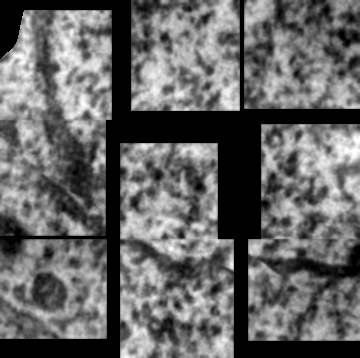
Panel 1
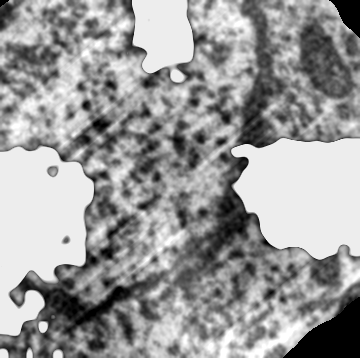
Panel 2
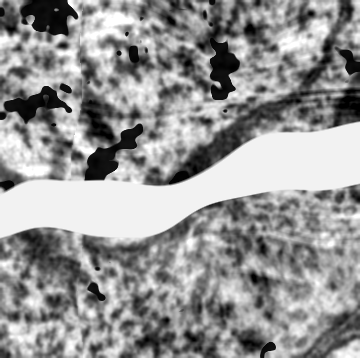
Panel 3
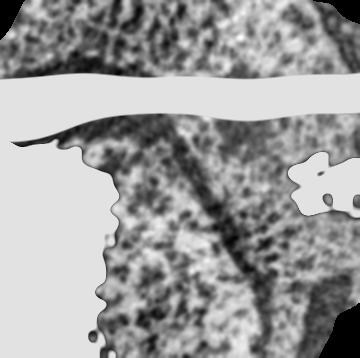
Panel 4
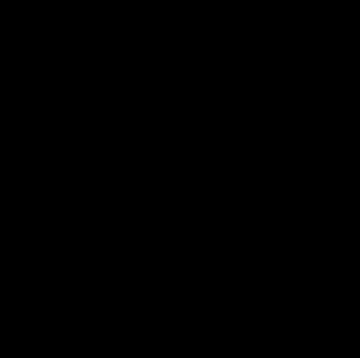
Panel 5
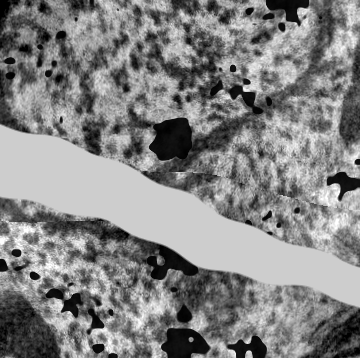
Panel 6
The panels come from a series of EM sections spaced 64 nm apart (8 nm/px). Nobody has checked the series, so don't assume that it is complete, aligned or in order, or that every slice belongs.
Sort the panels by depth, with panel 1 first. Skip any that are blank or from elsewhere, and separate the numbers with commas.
1, 2, 3, 4, 6

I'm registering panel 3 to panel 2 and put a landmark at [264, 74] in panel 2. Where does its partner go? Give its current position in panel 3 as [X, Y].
[302, 98]

